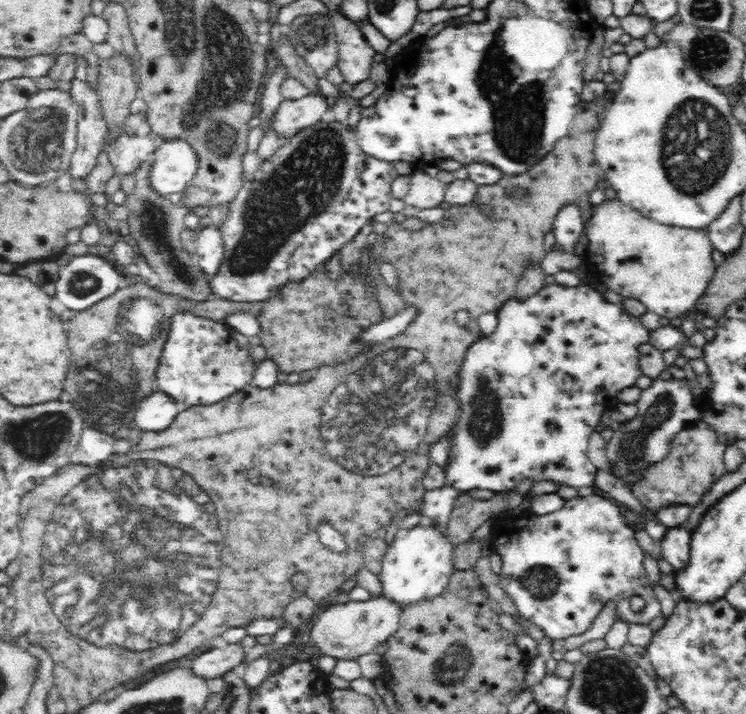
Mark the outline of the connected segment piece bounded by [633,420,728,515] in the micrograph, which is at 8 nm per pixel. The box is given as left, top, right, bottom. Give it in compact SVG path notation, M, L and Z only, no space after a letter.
M699 420L693 423L677 437L668 458L660 464L652 464L644 488L633 492L634 496L656 515L673 505L696 506L711 484L718 482L724 475L724 450L727 446L724 440L716 437L714 432L704 425L704 422Z

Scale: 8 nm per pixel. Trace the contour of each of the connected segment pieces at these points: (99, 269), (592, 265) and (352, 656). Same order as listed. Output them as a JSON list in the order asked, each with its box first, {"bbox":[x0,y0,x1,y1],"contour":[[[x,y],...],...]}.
[{"bbox":[56,256,122,310],"contour":[[[96,256],[71,257],[68,264],[61,267],[60,278],[56,282],[57,298],[68,308],[74,310],[88,310],[93,304],[99,303],[100,300],[116,294],[122,286],[122,276],[108,264],[104,262],[104,258],[96,258]]]},{"bbox":[584,198,717,319],"contour":[[[617,198],[606,199],[591,209],[593,214],[586,225],[587,256],[584,257],[585,269],[595,281],[612,288],[622,297],[639,300],[646,307],[646,311],[669,319],[692,307],[706,292],[717,270],[712,256],[715,251],[714,243],[706,229],[676,227],[646,220],[644,215],[624,205]]]},{"bbox":[310,593,403,660],"contour":[[[386,593],[377,594],[364,602],[330,605],[323,611],[319,610],[310,630],[310,644],[318,646],[326,656],[336,660],[355,660],[362,654],[373,652],[400,628],[403,610],[402,603]]]}]

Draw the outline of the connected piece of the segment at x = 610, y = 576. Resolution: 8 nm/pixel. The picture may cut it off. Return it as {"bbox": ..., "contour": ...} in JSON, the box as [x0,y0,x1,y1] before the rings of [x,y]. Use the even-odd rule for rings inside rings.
{"bbox":[500,494,662,640],"contour":[[[596,494],[583,498],[574,497],[565,501],[560,510],[546,515],[525,512],[524,518],[520,518],[516,524],[522,526],[522,522],[526,522],[526,530],[514,530],[514,546],[506,546],[516,548],[514,556],[518,558],[510,558],[508,554],[508,562],[503,566],[500,580],[501,586],[513,600],[520,616],[561,640],[588,630],[598,612],[610,600],[618,604],[617,616],[627,622],[649,623],[658,616],[662,604],[646,578],[642,564],[645,553],[635,537],[635,532],[624,520],[616,504]],[[633,594],[641,596],[644,600],[644,606],[640,610],[632,610],[630,607],[629,598]]]}

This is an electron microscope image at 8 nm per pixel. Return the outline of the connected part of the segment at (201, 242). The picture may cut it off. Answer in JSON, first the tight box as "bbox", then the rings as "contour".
{"bbox":[193,222,225,276],"contour":[[[204,222],[203,229],[193,233],[195,250],[199,265],[204,272],[214,276],[224,260],[225,248],[221,230],[208,222]]]}

